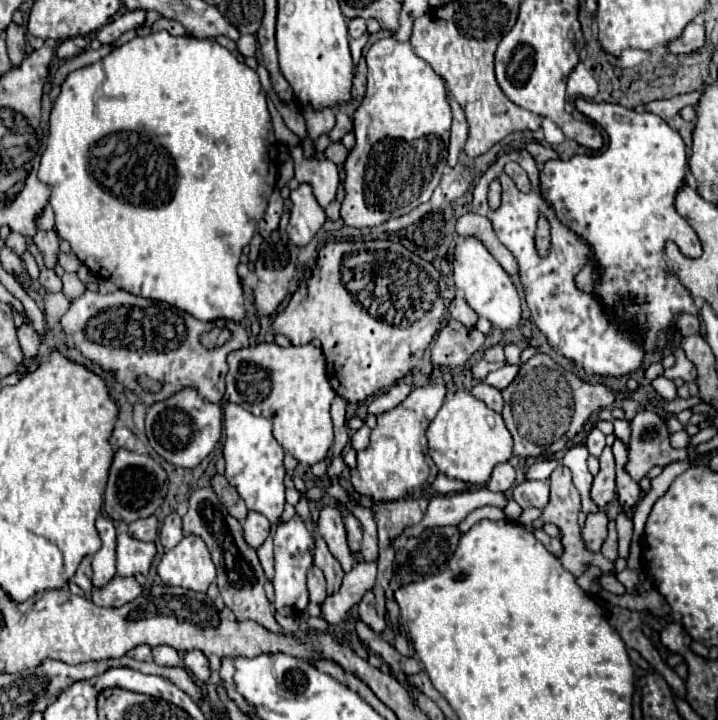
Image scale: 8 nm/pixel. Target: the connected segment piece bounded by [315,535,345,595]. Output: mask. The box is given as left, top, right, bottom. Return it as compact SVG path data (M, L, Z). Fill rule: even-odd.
M319 535L315 537L315 565L323 571L323 575L327 579L327 593L333 595L335 591L339 591L345 573L339 567L339 561L329 553L327 545L323 543L323 539Z

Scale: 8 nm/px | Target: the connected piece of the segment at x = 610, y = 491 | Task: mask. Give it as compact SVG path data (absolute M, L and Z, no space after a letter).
M605 447L599 461L601 461L601 469L599 469L599 475L593 479L591 499L599 507L605 507L615 499L615 461L613 461L611 447Z

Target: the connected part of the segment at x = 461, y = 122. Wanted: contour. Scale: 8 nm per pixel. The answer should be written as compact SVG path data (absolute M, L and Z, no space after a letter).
M449 99L451 109L453 109L453 127L451 127L451 143L449 143L449 167L457 165L457 157L459 151L463 149L465 141L467 141L467 121L463 115L463 109L459 107L459 103L455 103L453 99Z

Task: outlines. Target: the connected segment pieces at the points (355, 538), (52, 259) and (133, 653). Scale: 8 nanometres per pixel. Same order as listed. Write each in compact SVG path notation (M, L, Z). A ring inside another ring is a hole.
M351 513L345 517L345 529L347 529L349 549L351 549L353 553L357 553L357 551L361 549L361 533L363 533L363 529L361 529L361 523L359 523Z
M37 231L33 241L35 241L35 245L39 245L39 251L41 251L43 259L47 261L47 269L53 269L57 265L57 257L59 257L57 233L55 231Z
M139 645L139 647L131 649L127 655L129 655L129 657L133 657L133 659L137 659L137 661L153 661L151 647L149 647L149 645Z

